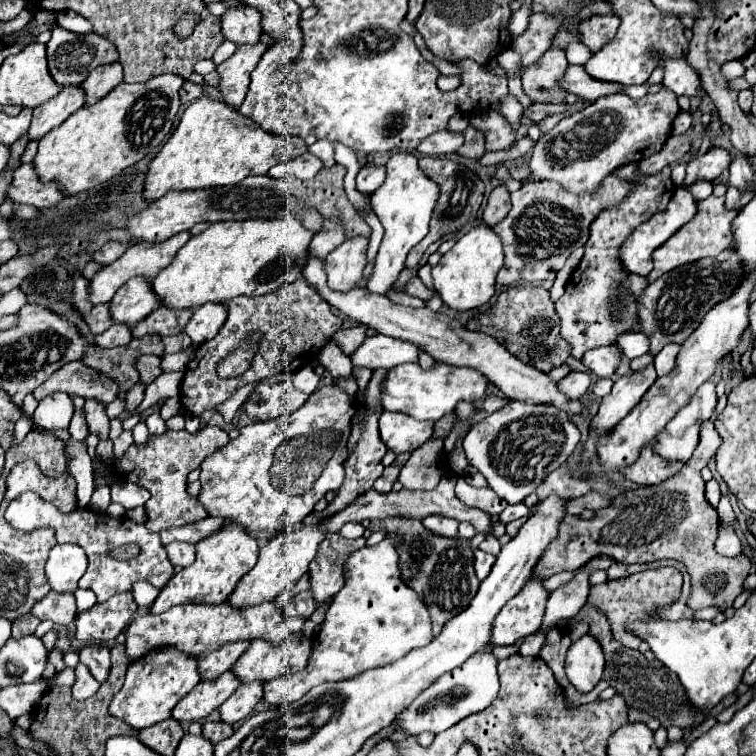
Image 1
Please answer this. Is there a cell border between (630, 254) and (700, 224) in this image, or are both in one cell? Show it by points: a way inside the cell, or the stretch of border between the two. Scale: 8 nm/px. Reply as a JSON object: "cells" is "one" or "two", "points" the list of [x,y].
{"cells":"two","points":[[646,276],[651,273],[654,267],[653,253],[697,215],[698,202]]}

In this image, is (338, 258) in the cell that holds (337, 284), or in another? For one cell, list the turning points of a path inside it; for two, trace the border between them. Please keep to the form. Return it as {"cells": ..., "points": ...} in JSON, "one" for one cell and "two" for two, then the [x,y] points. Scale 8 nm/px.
{"cells":"one","points":[[340,271]]}

